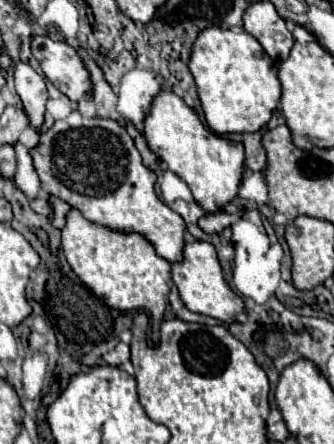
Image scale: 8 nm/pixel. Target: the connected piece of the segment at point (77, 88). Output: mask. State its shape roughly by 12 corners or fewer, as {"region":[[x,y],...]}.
{"region":[[32,37],[44,75],[72,101],[92,99],[74,47]]}

